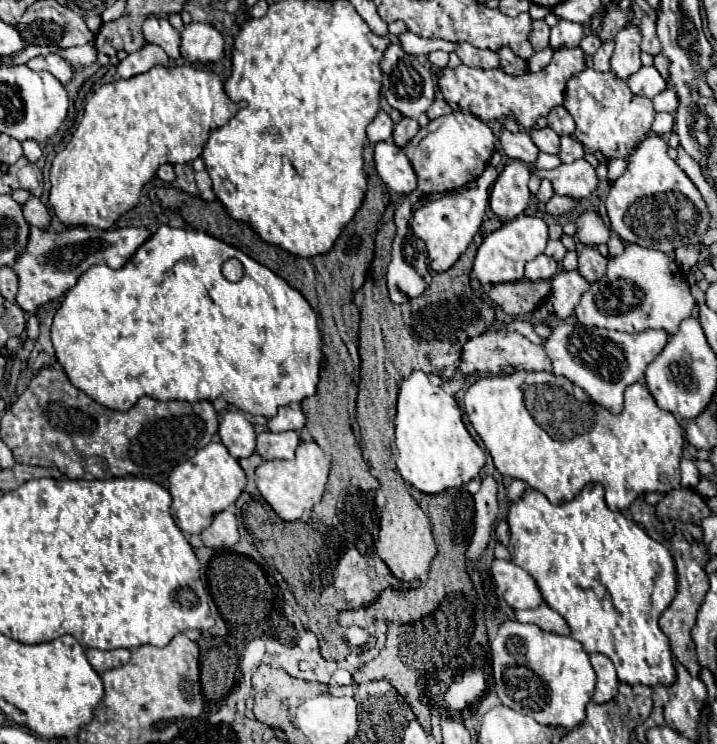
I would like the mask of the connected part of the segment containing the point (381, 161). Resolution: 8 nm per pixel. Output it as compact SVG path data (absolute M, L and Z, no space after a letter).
M392 139L374 145L374 163L388 189L400 195L408 195L416 189L416 173L404 151Z

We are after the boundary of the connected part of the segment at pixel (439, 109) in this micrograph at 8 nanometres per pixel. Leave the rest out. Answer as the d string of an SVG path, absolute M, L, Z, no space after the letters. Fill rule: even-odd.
M436 99L432 103L432 107L426 111L428 119L436 119L436 117L442 117L442 115L448 115L448 113L452 113L452 109L450 109L450 105L444 99Z

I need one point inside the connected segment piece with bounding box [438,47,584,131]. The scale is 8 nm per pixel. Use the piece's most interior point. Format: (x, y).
(489, 95)

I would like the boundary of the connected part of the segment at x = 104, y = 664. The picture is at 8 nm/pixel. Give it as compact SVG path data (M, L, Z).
M86 649L88 663L92 669L102 675L108 669L126 665L130 661L130 651L128 649L112 649L112 651L100 651L100 649Z

